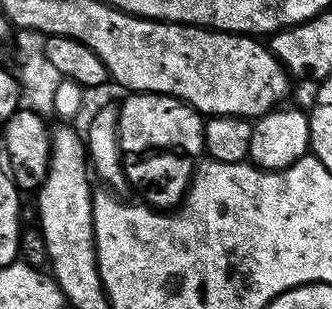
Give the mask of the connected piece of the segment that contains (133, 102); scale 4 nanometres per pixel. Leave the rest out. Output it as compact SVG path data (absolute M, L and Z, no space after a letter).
M131 92L118 105L118 141L130 155L164 149L198 155L206 148L204 117L194 106L187 105L178 97L169 97L163 93Z

